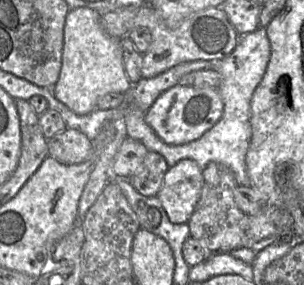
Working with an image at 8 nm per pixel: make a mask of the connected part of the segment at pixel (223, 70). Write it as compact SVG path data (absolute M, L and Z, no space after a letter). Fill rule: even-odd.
M258 27L255 31L240 36L230 54L218 60L210 60L214 61L213 70L221 76L218 92L223 103L223 114L219 121L199 139L183 145L169 145L146 123L145 113L135 107L128 108L124 118L128 137L142 142L148 151L161 154L169 168L183 159L195 161L202 169L210 162L216 162L231 169L238 185L250 186L245 162L251 139L250 100L263 78L269 58L270 43L266 27Z

